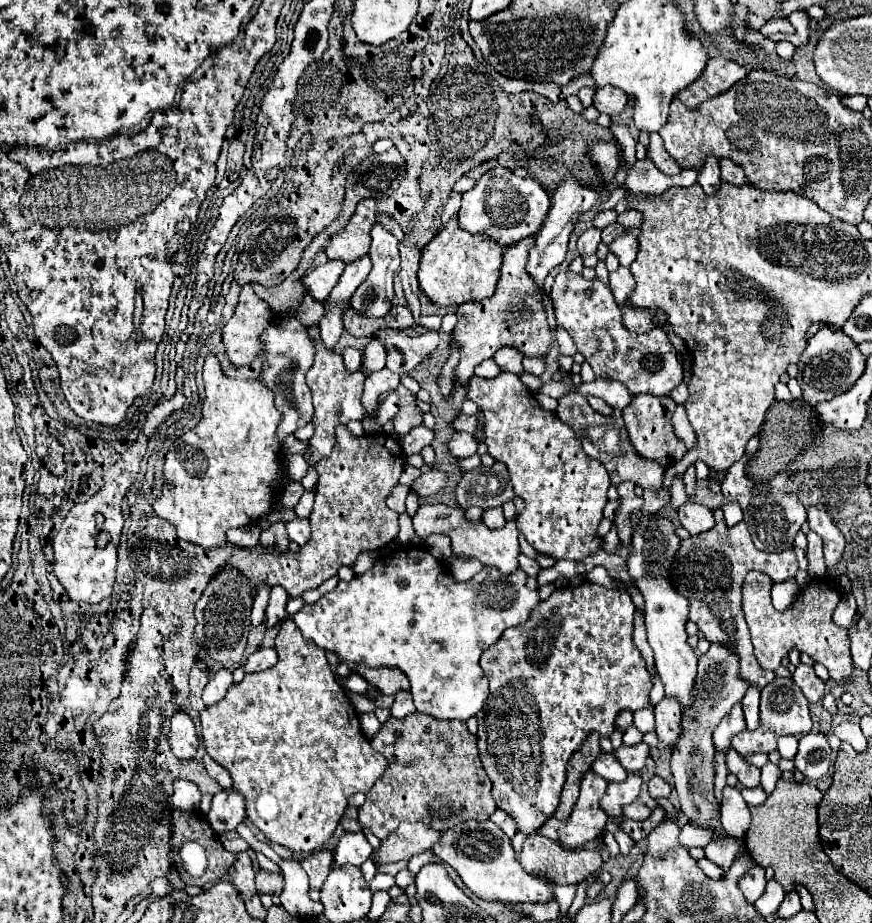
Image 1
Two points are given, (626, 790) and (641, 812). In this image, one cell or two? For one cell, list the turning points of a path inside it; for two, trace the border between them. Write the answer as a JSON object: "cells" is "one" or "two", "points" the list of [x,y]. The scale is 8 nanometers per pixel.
{"cells":"two","points":[[624,818],[622,808],[625,805],[631,804],[633,801],[636,801],[638,798]]}

